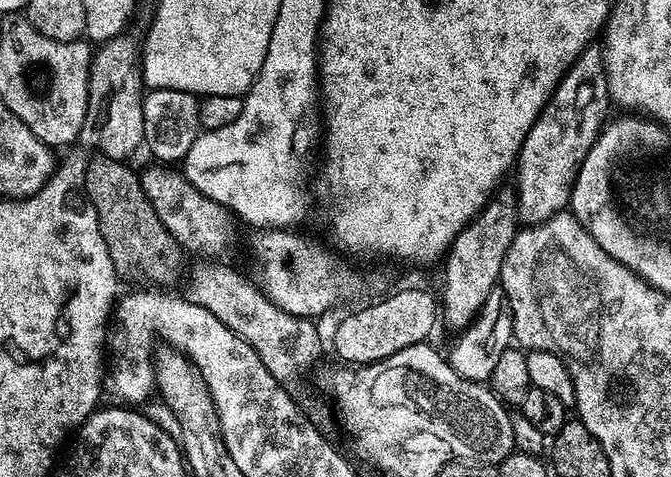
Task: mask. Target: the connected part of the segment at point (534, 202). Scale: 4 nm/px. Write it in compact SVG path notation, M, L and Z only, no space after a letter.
M585 48L584 53L564 73L560 84L540 112L540 117L526 134L518 157L518 203L520 219L525 225L541 224L543 220L549 220L569 207L580 164L590 146L594 146L600 137L600 130L609 115L608 74L604 62L605 53L600 48Z

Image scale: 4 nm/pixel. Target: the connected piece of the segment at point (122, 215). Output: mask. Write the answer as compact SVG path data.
M96 154L86 170L86 194L98 214L98 226L114 262L114 270L121 281L145 280L145 285L168 290L180 280L184 272L186 253L180 244L162 226L162 218L154 214L154 206L146 198L140 185L137 169L127 168L123 160L112 160L110 157Z

